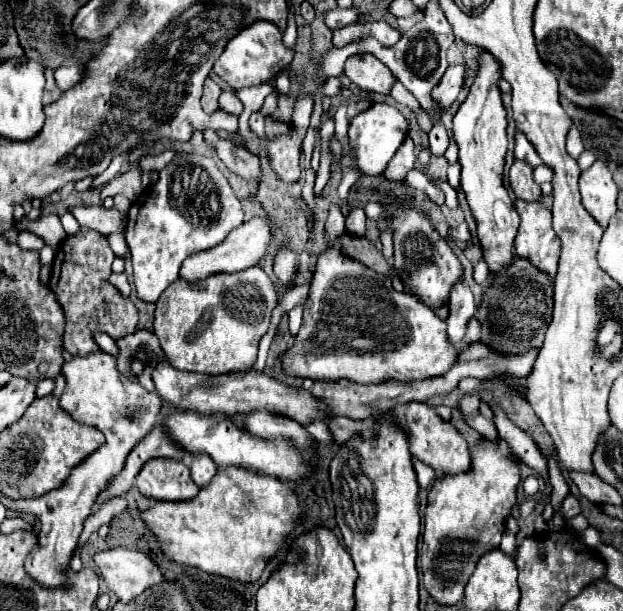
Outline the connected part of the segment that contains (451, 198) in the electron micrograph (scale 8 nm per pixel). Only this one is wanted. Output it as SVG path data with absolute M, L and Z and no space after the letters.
M433 181L433 183L437 187L441 188L441 190L443 190L445 194L445 204L449 208L456 208L459 206L458 194L447 181L446 182Z

